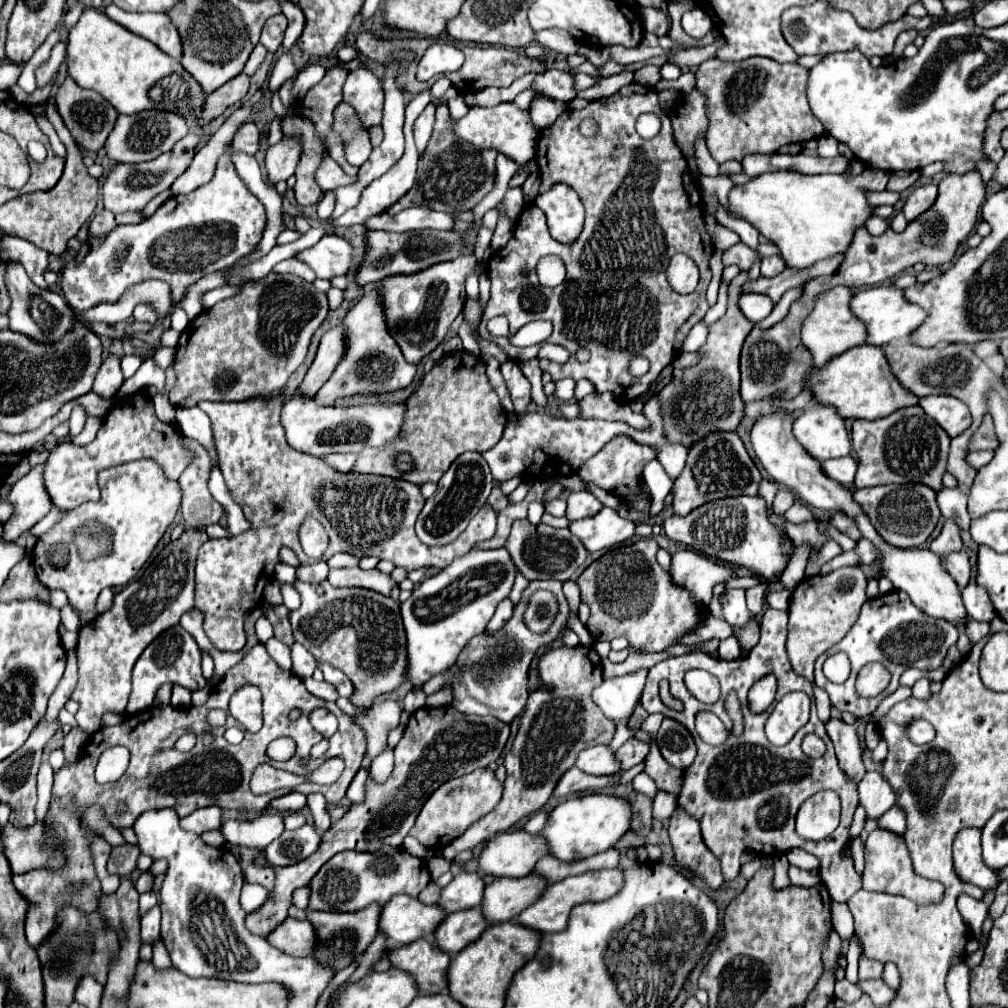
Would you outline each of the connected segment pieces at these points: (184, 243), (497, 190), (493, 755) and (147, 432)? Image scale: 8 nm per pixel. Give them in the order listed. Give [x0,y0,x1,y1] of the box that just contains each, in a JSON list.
[[60,154,265,311],[356,154,518,284],[246,708,510,938],[44,390,194,508]]

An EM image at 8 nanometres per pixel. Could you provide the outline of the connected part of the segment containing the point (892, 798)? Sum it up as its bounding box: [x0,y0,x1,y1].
[858,772,896,818]

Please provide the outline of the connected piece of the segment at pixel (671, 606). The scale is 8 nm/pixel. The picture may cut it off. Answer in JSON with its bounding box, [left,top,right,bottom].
[576,538,708,652]

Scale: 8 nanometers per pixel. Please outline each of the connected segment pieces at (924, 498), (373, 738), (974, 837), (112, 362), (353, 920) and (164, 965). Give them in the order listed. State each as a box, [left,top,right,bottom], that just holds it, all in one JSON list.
[[854,484,940,548],[352,698,400,760],[954,828,996,891],[92,354,124,398],[306,904,382,970],[152,940,172,970]]

